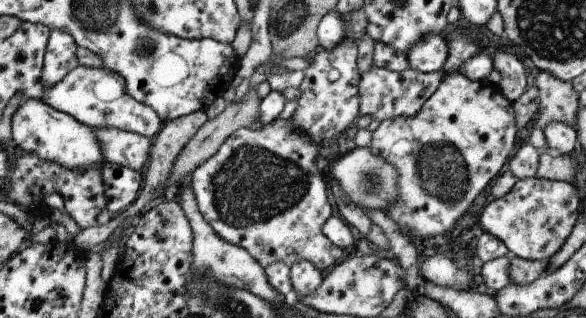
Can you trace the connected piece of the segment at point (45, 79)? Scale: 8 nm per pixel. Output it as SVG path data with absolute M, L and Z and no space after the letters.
M58 29L50 30L38 78L43 87L53 87L68 71L78 66L75 49L76 45L71 35Z

